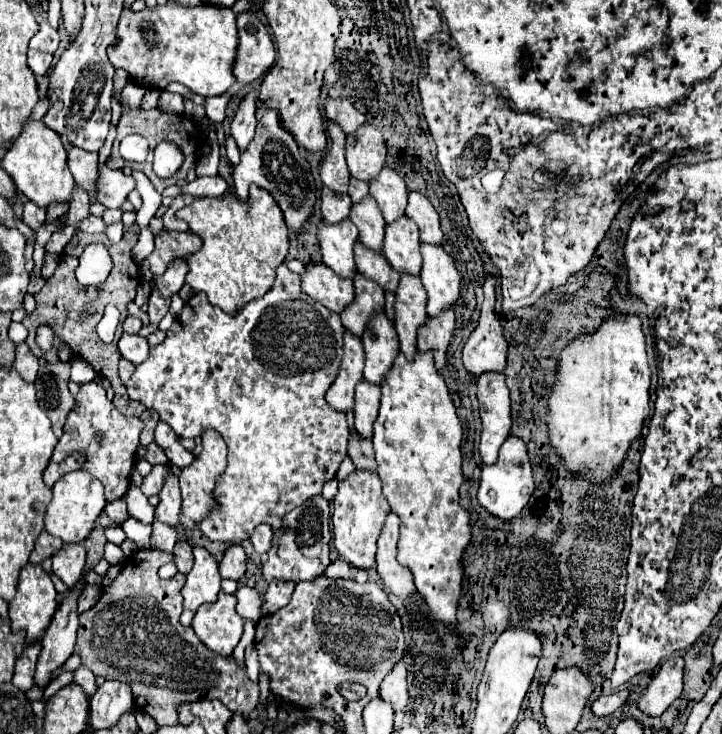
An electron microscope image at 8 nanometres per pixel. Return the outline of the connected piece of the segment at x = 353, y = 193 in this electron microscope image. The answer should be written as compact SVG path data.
M352 179L350 181L348 195L352 197L352 203L360 203L368 193L370 193L370 189L368 189L368 185L364 181L358 181L358 179Z

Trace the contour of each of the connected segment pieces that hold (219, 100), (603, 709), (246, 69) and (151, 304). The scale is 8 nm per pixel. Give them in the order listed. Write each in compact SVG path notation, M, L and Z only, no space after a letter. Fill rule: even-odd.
M227 93L206 98L206 116L214 123L222 122L226 118L226 109L231 98Z
M628 689L614 691L612 695L602 695L602 697L598 697L598 699L592 703L592 713L594 713L594 715L600 715L600 717L602 717L602 715L610 715L610 713L614 713L616 709L620 709L620 707L626 703L628 695L630 695Z
M256 13L238 15L238 55L234 63L234 75L240 83L252 83L268 73L276 61L276 47L268 27Z
M154 287L152 295L150 295L150 301L148 301L148 317L150 317L150 323L152 323L152 325L158 325L160 319L168 313L169 306L170 299L162 297L162 295L156 291L156 287Z

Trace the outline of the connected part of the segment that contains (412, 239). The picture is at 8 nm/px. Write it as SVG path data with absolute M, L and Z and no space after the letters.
M402 217L392 225L386 225L386 239L384 239L384 257L392 265L394 271L410 273L414 277L420 275L420 235L416 225L408 219Z

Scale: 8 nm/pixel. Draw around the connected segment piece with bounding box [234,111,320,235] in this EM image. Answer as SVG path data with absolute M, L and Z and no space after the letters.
M266 111L264 117L258 121L252 143L248 145L246 153L242 153L240 163L234 167L234 183L236 183L236 195L240 201L248 201L250 185L258 185L260 189L266 189L276 199L278 207L282 209L288 229L294 229L296 235L302 233L306 219L310 219L314 205L320 199L318 197L320 183L314 179L314 173L306 157L300 155L294 137L282 127L276 111Z

